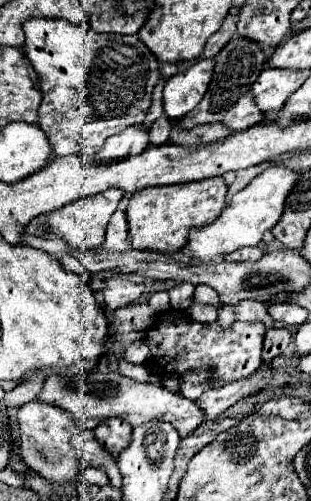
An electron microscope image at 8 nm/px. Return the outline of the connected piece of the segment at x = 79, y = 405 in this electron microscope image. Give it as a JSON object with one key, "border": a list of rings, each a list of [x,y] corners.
{"border":[[[92,371],[86,377],[66,377],[66,375],[50,375],[44,381],[42,393],[38,397],[40,401],[46,401],[50,405],[62,407],[68,413],[74,415],[74,419],[84,427],[94,431],[94,427],[98,427],[98,423],[112,419],[112,417],[120,417],[130,421],[134,427],[148,423],[152,419],[156,421],[166,421],[170,423],[180,439],[184,439],[186,435],[192,435],[194,429],[200,427],[204,415],[202,409],[198,409],[198,405],[182,395],[170,393],[164,387],[152,387],[148,383],[136,383],[130,377],[120,377],[118,373],[102,373],[102,371]]]}

